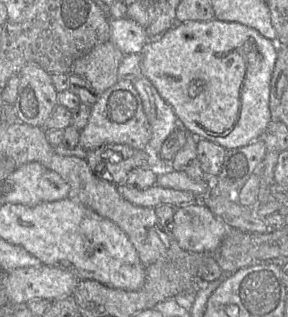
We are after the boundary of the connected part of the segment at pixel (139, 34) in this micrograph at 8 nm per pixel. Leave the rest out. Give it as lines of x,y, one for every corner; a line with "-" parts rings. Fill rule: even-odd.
128,17
109,18
110,41
123,54
141,54
144,46
150,40
145,29

